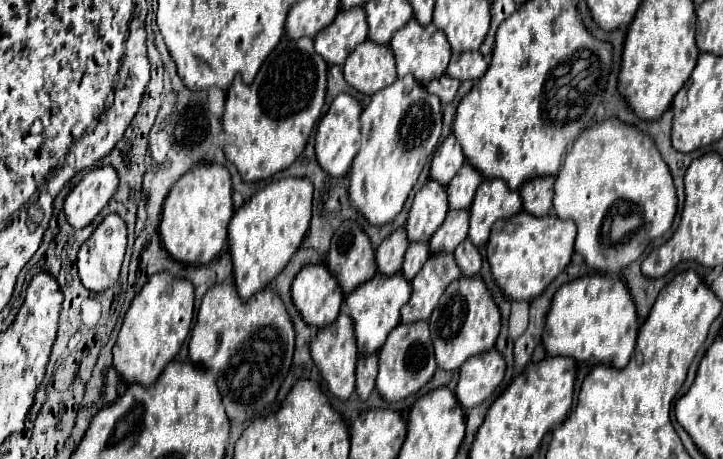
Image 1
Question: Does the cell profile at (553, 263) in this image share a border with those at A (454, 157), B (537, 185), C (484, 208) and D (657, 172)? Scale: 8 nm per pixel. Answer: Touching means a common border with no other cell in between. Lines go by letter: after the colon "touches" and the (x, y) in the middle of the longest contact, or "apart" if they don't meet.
A: apart
B: touches (534, 214)
C: touches (496, 222)
D: touches (575, 224)

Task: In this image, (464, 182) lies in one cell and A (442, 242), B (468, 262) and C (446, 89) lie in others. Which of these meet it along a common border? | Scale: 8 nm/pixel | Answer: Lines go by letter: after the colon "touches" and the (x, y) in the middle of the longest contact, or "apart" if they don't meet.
A: touches (458, 209)
B: apart
C: apart

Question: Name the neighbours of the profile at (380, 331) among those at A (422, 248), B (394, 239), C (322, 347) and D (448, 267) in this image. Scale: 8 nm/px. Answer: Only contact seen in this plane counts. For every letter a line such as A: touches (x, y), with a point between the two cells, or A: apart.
A: touches (405, 277)
B: touches (388, 274)
C: touches (353, 330)
D: touches (406, 302)

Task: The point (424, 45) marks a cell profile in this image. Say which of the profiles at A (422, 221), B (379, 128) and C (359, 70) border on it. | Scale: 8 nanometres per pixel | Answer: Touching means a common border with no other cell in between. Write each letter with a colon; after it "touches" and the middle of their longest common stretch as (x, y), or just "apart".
A: apart
B: touches (414, 77)
C: touches (394, 59)

